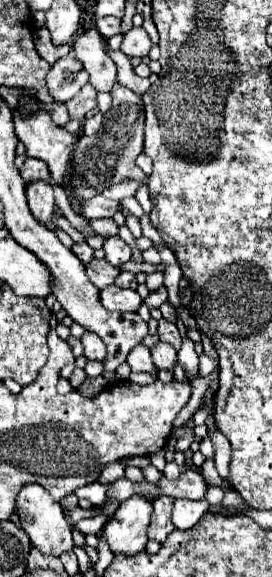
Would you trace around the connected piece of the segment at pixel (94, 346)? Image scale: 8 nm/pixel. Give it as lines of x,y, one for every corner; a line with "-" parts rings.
87,331
81,337
81,343
83,343
83,349
85,349
83,355
87,359
95,359
95,361
103,361
105,359
105,343
101,341
101,337
97,337
95,333

